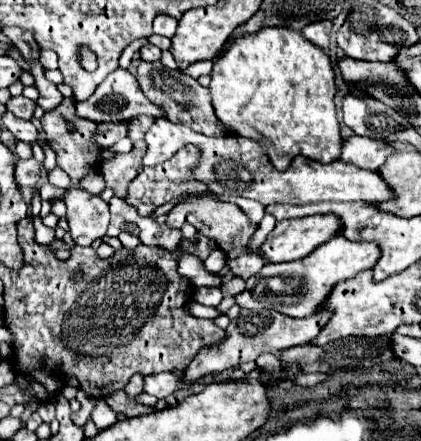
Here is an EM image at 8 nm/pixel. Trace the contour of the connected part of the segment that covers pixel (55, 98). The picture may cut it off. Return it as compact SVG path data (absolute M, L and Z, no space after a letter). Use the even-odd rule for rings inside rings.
M39 61L27 62L27 64L34 77L34 86L37 87L37 91L39 92L37 105L43 107L45 111L55 109L63 101L63 95L59 93L59 89L51 81L45 79L44 69Z

